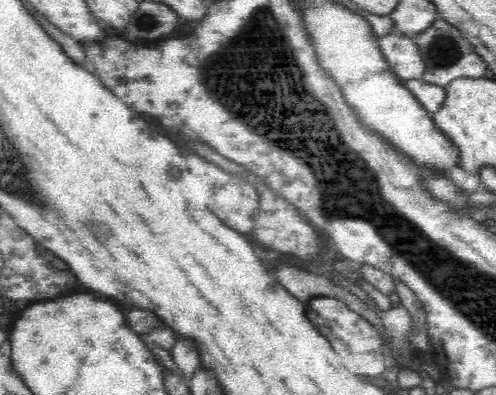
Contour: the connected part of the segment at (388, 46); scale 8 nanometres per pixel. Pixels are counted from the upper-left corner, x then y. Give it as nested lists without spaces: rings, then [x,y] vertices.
[[[387,34],[379,40],[381,52],[398,77],[404,81],[421,79],[426,66],[411,36]]]

